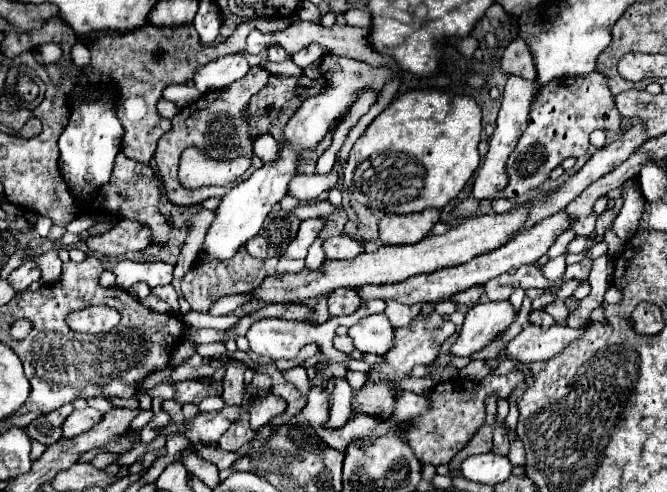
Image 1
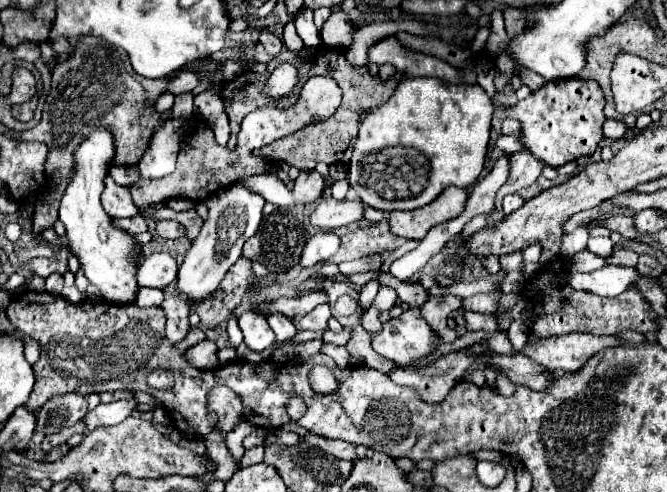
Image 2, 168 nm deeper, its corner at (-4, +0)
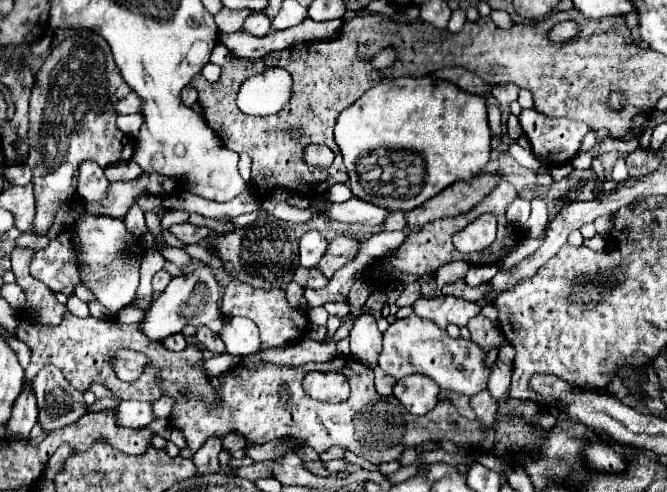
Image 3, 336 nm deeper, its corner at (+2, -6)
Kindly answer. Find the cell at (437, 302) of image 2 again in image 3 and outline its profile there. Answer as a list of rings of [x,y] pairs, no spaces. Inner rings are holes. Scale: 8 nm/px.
[[[438,296],[434,300],[420,298],[414,302],[414,314],[432,320],[440,330],[444,330],[448,324],[466,326],[466,322],[478,312],[480,306],[476,302],[468,302],[454,296]]]

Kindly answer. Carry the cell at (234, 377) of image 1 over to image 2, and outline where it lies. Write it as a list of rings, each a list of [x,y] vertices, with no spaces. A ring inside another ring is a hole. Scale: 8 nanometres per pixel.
[[[216,386],[208,396],[208,410],[218,416],[216,430],[226,436],[242,420],[242,400],[226,386]]]

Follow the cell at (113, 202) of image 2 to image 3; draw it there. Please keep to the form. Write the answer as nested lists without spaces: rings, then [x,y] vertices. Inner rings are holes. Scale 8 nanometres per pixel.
[[[82,162],[78,176],[78,196],[88,202],[102,202],[108,194],[110,182],[106,180],[102,168],[94,162]]]

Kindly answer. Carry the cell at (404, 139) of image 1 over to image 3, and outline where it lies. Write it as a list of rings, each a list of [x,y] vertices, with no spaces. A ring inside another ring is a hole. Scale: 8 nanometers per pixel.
[[[432,76],[380,82],[340,114],[334,132],[348,168],[352,194],[388,212],[418,208],[450,184],[478,176],[490,158],[486,98],[450,86],[450,82],[434,82]]]

